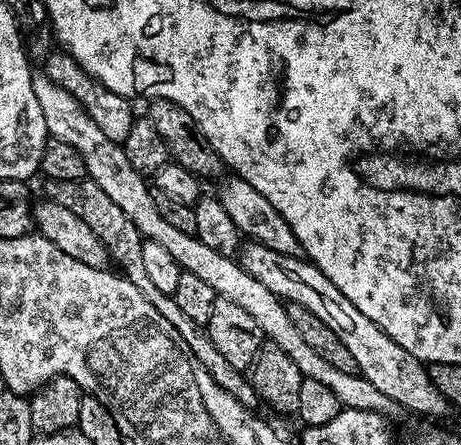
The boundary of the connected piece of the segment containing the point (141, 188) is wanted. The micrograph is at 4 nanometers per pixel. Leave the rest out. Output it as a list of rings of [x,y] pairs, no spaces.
[[[37,69],[33,71],[33,88],[35,98],[39,100],[39,109],[43,109],[43,121],[47,121],[49,137],[63,141],[78,151],[83,157],[87,178],[99,185],[99,188],[127,213],[145,239],[155,241],[155,245],[163,245],[163,249],[167,249],[167,253],[175,257],[182,272],[189,271],[205,284],[211,285],[217,297],[235,301],[235,305],[240,305],[253,318],[255,325],[259,325],[262,336],[268,342],[279,345],[279,349],[283,349],[283,353],[287,353],[287,357],[291,357],[291,361],[299,365],[302,377],[327,385],[327,389],[331,389],[331,393],[339,397],[342,408],[367,409],[386,417],[398,414],[399,408],[391,401],[391,397],[379,393],[379,389],[375,389],[375,385],[371,385],[371,381],[367,381],[360,373],[343,373],[343,369],[335,369],[331,361],[323,361],[319,353],[314,353],[307,341],[303,341],[303,337],[295,330],[289,316],[289,308],[281,296],[271,293],[267,285],[255,281],[255,277],[251,277],[251,273],[243,269],[234,256],[215,253],[215,249],[203,245],[203,241],[199,241],[196,235],[183,233],[183,229],[175,229],[175,225],[169,224],[155,205],[146,176],[137,171],[131,161],[127,161],[124,146],[111,141],[111,137],[107,137],[107,133],[103,133],[103,129],[99,129],[99,125],[91,121],[84,105],[75,101],[75,97],[71,97],[71,93],[63,89],[63,85],[55,85],[55,81],[51,81],[44,69]]]

